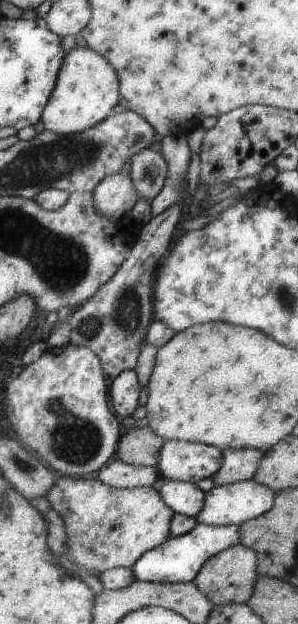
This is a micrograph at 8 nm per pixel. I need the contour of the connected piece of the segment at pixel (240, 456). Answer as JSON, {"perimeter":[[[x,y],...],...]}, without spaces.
{"perimeter":[[[227,448],[225,453],[225,465],[213,477],[217,486],[252,480],[256,477],[262,459],[266,456],[263,450],[253,448]]]}

